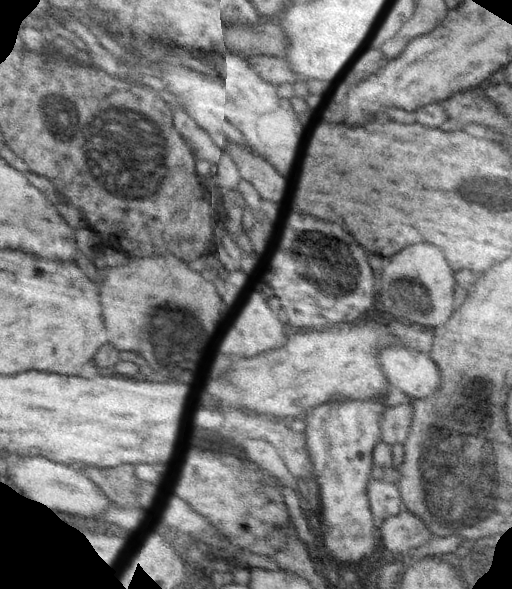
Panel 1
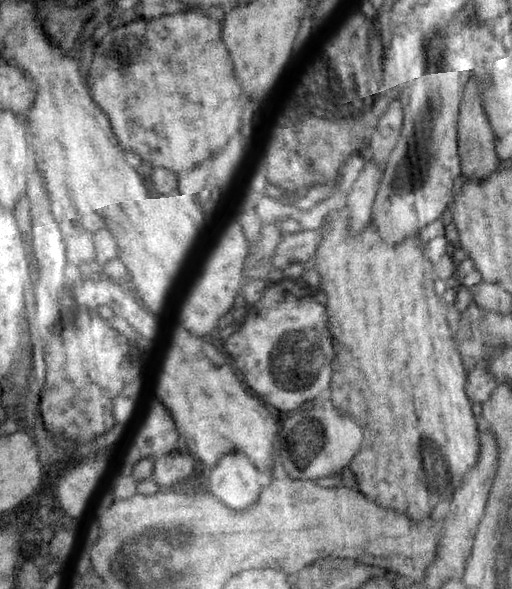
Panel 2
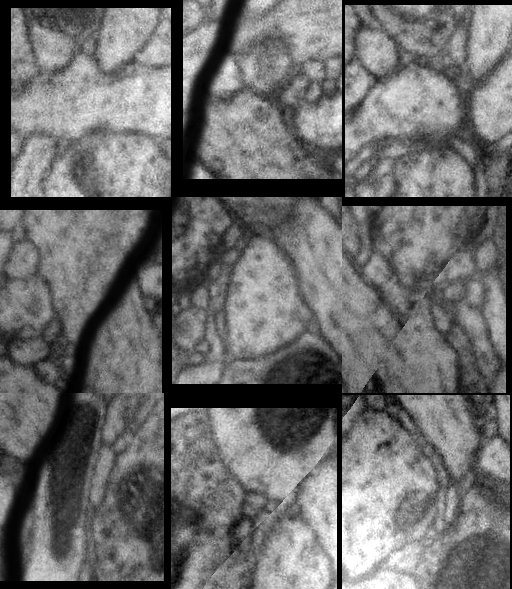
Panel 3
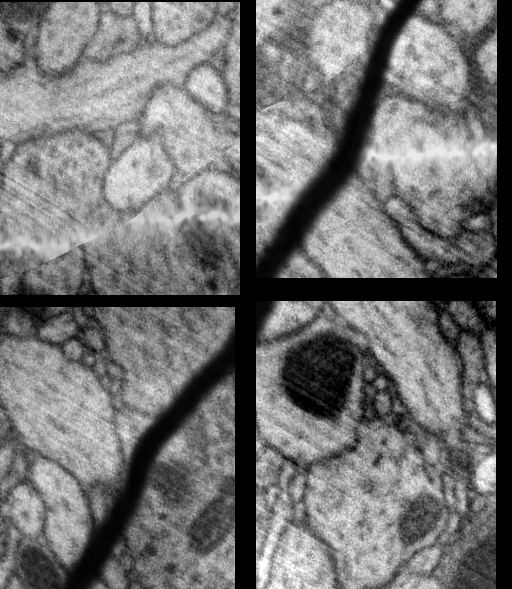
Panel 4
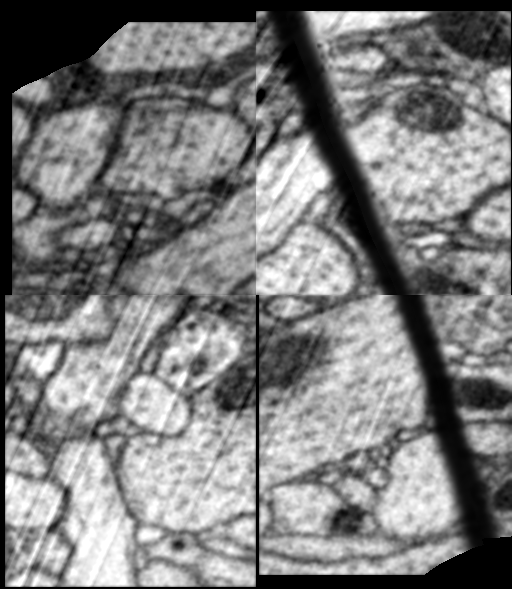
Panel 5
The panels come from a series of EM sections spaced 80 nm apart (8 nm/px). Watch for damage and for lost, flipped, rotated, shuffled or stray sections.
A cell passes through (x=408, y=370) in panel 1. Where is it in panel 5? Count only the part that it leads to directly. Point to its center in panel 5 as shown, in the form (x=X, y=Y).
(x=38, y=361)

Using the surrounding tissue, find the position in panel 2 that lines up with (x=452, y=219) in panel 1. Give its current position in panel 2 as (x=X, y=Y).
(x=395, y=450)

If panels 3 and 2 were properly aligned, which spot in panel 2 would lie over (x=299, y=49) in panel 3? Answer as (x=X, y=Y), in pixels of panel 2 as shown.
(x=157, y=505)

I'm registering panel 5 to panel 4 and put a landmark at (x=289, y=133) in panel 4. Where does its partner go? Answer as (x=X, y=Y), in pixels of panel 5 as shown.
(x=125, y=307)

